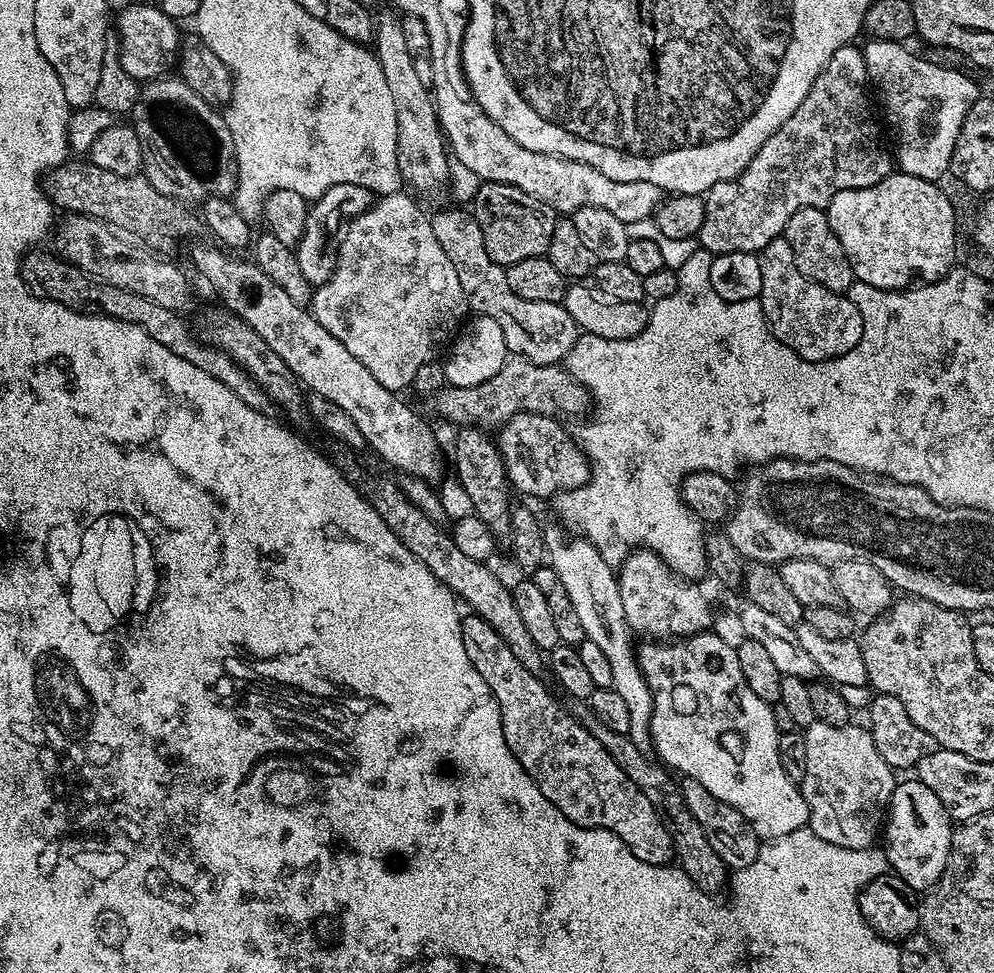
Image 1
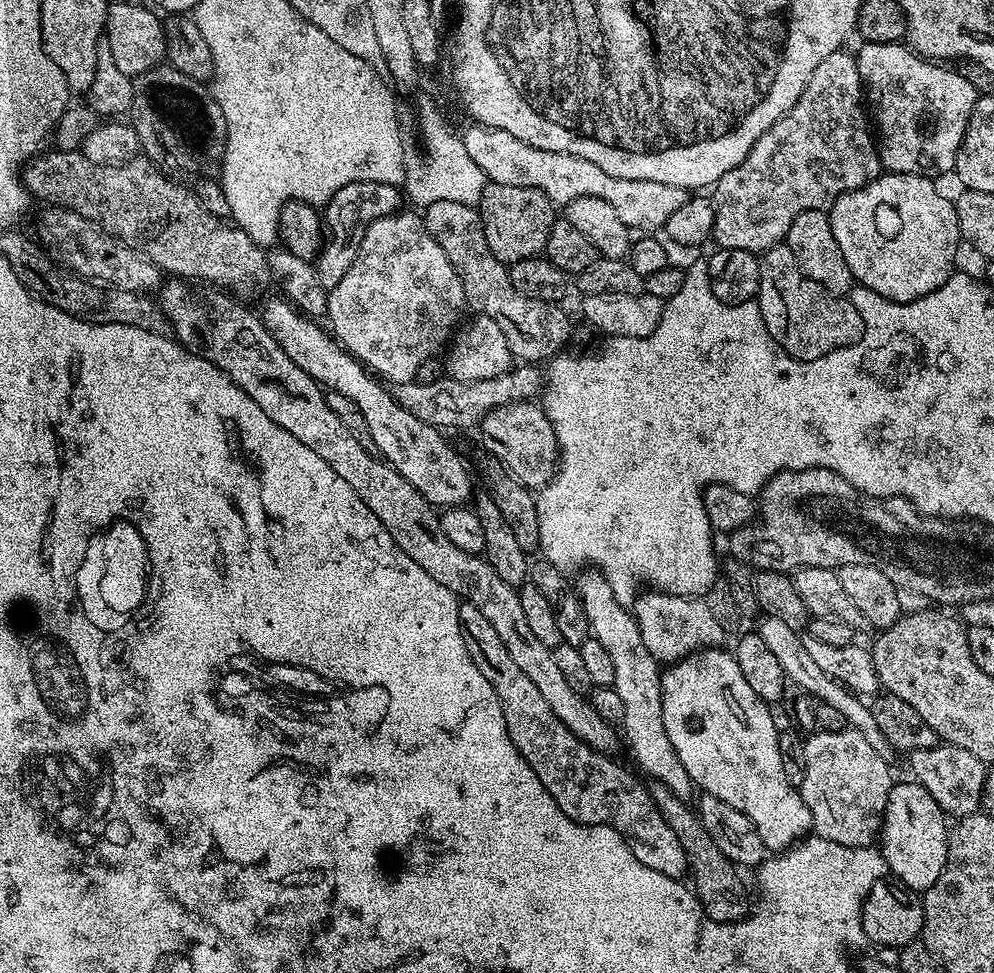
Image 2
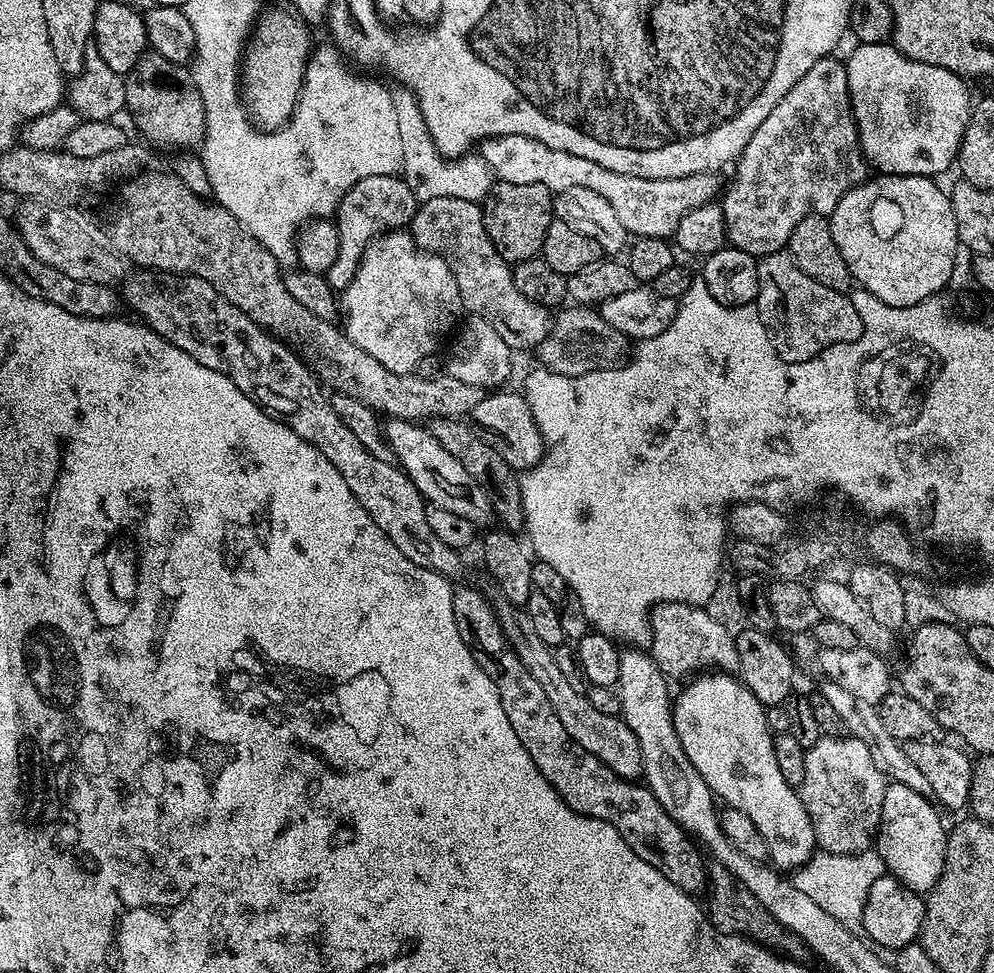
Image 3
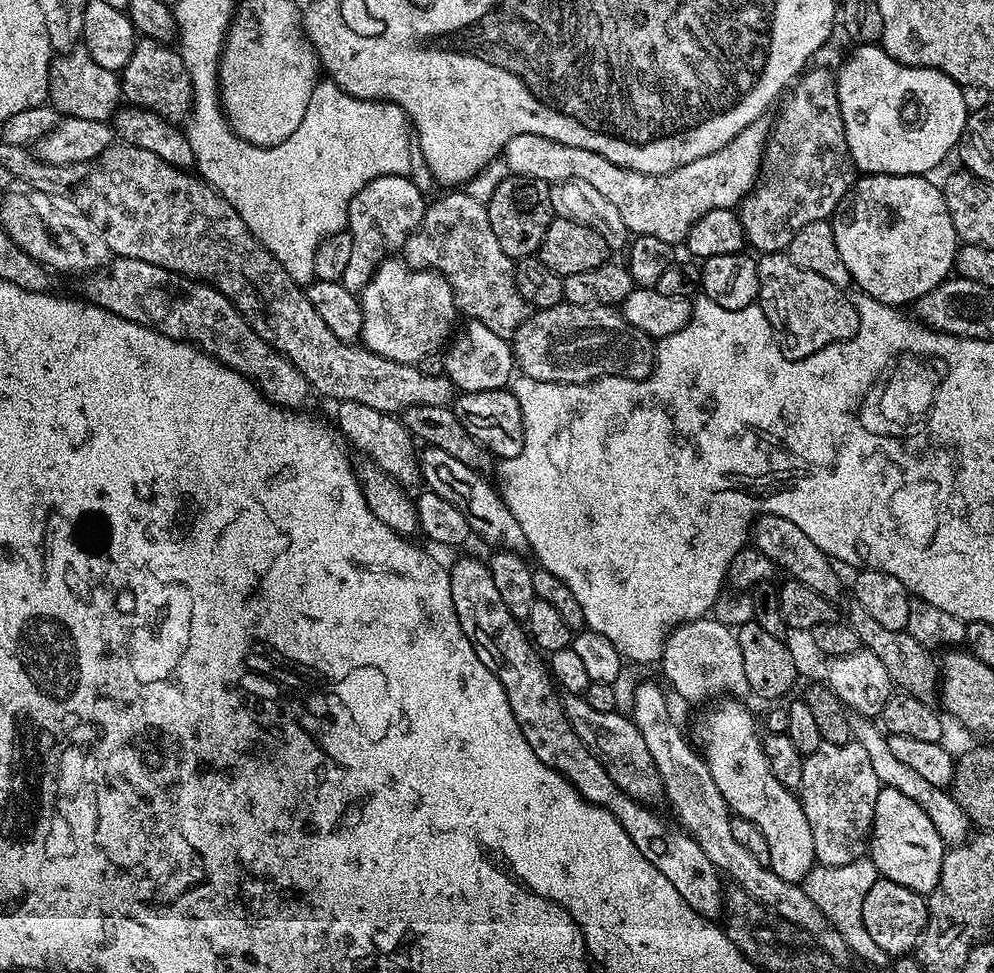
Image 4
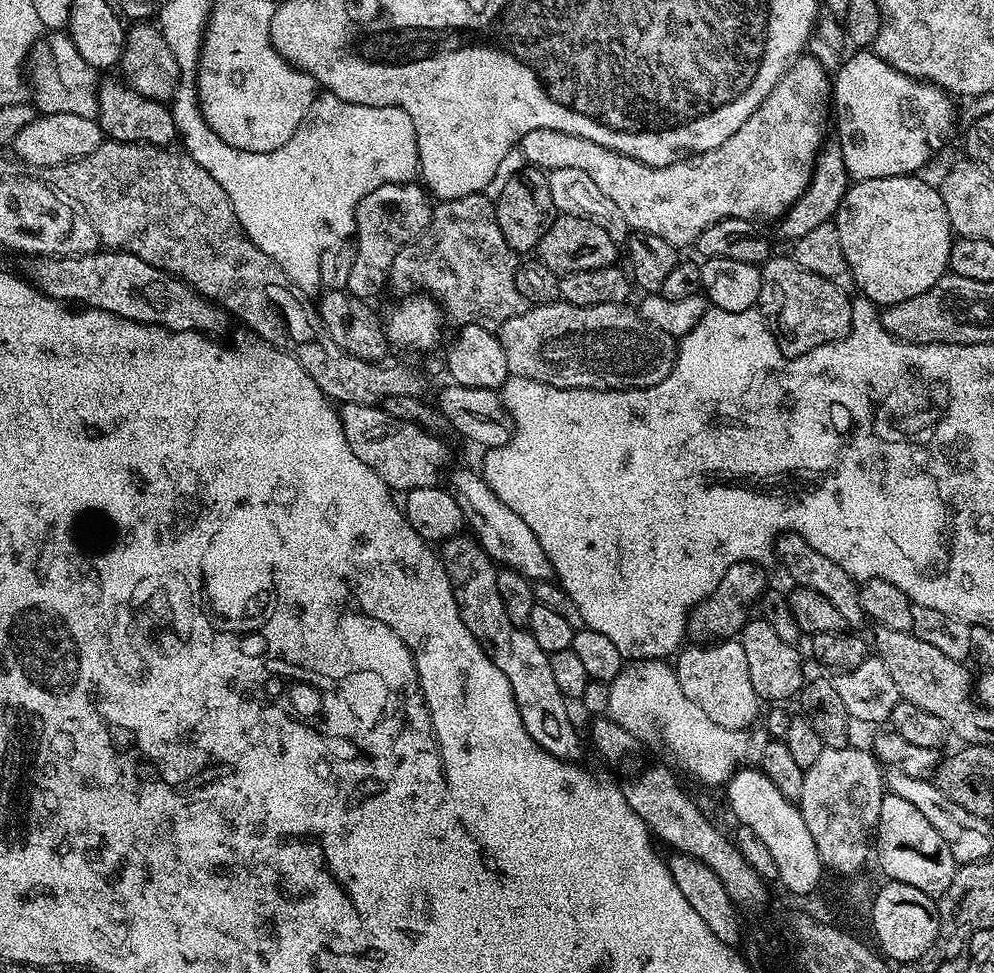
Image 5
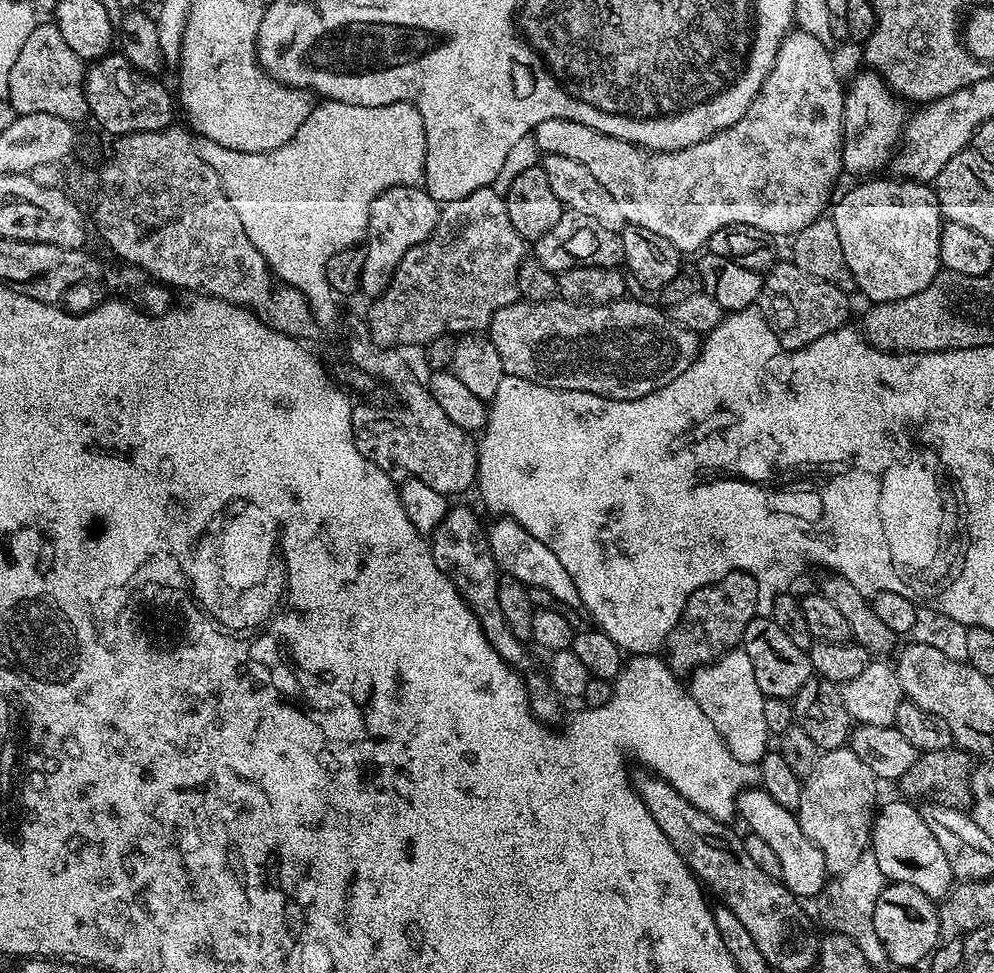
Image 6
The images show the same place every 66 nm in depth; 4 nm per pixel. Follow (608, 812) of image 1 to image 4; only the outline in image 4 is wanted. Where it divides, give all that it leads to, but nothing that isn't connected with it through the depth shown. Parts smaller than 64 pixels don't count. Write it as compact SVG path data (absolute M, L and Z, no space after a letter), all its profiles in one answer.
M483 559L460 560L450 568L448 581L458 622L466 638L474 646L474 654L478 654L478 658L482 658L482 662L495 674L498 682L502 682L502 690L506 690L510 710L526 742L530 742L530 750L534 750L534 754L538 754L538 758L542 758L546 766L563 774L578 790L580 797L610 810L610 814L614 814L614 818L622 822L622 826L630 834L630 842L638 846L642 858L646 858L646 862L650 862L650 866L654 866L658 874L666 877L666 882L670 882L670 886L678 890L682 902L686 902L690 910L694 910L705 920L719 921L724 911L726 891L720 869L714 866L714 862L710 862L710 858L706 858L702 846L698 846L698 842L694 842L694 838L671 819L668 821L666 817L656 813L655 807L642 804L618 790L610 774L606 774L602 762L598 762L598 758L594 758L594 754L586 750L566 718L561 693L545 661L544 664L540 661L541 653L534 647L521 621L515 620L510 610L506 610L502 597L494 586L494 578L490 578L487 563Z

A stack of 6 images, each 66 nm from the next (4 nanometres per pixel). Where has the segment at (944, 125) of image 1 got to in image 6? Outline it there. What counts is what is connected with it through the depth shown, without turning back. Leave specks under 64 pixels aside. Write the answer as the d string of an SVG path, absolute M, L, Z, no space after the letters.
M863 71L858 73L852 81L847 81L844 94L843 171L853 172L856 178L863 177L865 174L879 173L876 171L883 164L885 167L889 163L894 149L901 143L906 123L906 111L904 112L903 108L905 105L901 97L888 87L888 83L877 72Z

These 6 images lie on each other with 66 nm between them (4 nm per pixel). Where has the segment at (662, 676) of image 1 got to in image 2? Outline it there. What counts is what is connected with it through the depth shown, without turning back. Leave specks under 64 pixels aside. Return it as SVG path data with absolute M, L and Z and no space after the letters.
M720 646L702 648L700 651L691 652L688 656L682 657L676 663L667 665L663 669L660 677L660 685L662 686L662 726L666 726L666 738L670 738L670 746L674 748L674 754L678 754L678 762L682 762L682 766L686 766L686 774L690 774L693 785L701 793L714 798L722 798L722 802L734 806L734 810L742 810L742 814L746 814L746 818L750 818L750 822L754 822L754 830L758 830L758 835L762 837L762 842L768 847L769 853L783 854L789 848L799 844L801 840L812 832L810 810L803 798L800 797L799 787L792 784L790 778L786 778L786 774L782 770L782 757L778 755L780 733L776 731L774 718L770 718L769 701L760 700L758 694L754 694L754 690L747 684L746 678L742 678L742 670L738 670L735 655L731 651L723 652L724 650Z

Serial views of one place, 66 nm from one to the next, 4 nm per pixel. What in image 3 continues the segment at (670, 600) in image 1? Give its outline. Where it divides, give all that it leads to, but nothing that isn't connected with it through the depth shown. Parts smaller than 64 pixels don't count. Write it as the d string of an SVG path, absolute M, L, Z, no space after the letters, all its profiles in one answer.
M658 604L650 613L650 655L662 674L691 677L705 670L729 674L738 669L736 641L721 623L710 618L704 606L695 604Z

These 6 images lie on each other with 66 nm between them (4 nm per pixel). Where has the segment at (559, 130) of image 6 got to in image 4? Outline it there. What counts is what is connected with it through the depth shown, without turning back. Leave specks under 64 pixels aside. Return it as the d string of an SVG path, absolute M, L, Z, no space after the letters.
M764 118L755 120L722 150L675 168L664 176L647 176L623 168L602 158L600 154L594 154L592 150L566 146L538 134L518 134L510 138L504 147L502 161L514 176L549 182L590 182L590 186L594 186L594 190L598 190L598 194L607 198L618 209L618 214L622 214L622 222L626 222L629 233L658 238L670 246L677 246L687 241L690 226L694 226L702 214L710 214L710 210L719 208L735 209L756 187L762 175L764 149L770 135L770 124L766 121Z

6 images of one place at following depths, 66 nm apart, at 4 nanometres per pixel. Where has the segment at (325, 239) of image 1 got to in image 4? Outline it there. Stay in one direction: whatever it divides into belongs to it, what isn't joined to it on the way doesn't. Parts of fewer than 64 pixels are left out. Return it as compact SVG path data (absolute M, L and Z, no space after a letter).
M411 175L406 176L383 176L374 178L354 194L348 203L348 226L346 231L350 234L350 258L346 265L346 272L342 274L340 282L344 284L346 290L359 294L364 291L364 287L370 282L370 278L378 270L378 266L385 258L399 253L404 244L408 241L411 232L419 228L424 210L426 207L425 193L412 181Z

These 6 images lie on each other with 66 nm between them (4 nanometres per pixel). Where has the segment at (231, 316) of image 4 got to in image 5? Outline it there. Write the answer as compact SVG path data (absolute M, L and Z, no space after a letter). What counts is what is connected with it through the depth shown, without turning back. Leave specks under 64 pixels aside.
M97 250L87 252L84 256L31 256L27 257L24 264L23 279L27 280L33 288L49 296L51 300L72 302L77 300L77 305L97 308L123 320L133 320L139 324L159 324L162 328L169 328L172 332L202 332L205 334L220 334L230 321L229 313L214 300L207 300L198 290L191 288L184 280L171 276L163 268L150 266L150 262L142 262L129 252L115 250Z

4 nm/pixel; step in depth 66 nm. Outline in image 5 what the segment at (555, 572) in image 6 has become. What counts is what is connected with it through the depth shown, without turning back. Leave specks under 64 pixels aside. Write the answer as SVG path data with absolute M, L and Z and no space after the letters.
M456 468L449 474L446 487L458 502L471 535L486 550L490 559L533 582L553 579L552 563L546 550L542 550L542 542L538 542L535 528L526 526L526 522L522 522L522 518L518 518L506 502L497 498L479 471Z

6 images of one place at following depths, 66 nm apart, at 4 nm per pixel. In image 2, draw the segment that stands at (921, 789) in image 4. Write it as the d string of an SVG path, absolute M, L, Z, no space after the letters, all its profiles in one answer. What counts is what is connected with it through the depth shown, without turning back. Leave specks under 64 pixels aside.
M761 615L759 622L758 631L762 642L766 642L766 647L778 657L778 663L782 665L782 670L784 671L785 681L789 685L801 688L802 691L812 697L813 701L834 706L834 710L839 710L845 721L855 731L862 733L866 738L866 742L870 742L870 746L874 746L874 750L878 755L887 757L890 749L882 730L878 730L878 722L874 722L871 707L861 697L856 696L848 688L842 687L834 678L830 678L830 674L825 674L817 666L814 658L806 651L804 636L797 629L784 625L779 618L774 618L773 616Z

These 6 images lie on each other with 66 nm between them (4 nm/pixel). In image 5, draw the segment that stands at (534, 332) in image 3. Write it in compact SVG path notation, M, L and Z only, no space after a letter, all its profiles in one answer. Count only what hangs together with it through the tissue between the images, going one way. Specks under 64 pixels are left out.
M484 194L463 196L457 200L437 203L432 209L432 221L428 227L408 244L402 245L388 271L388 284L401 297L413 294L427 294L440 305L445 317L456 326L477 324L483 328L498 330L510 318L523 312L526 301L518 294L516 265L518 253L502 236L498 226L496 206Z

